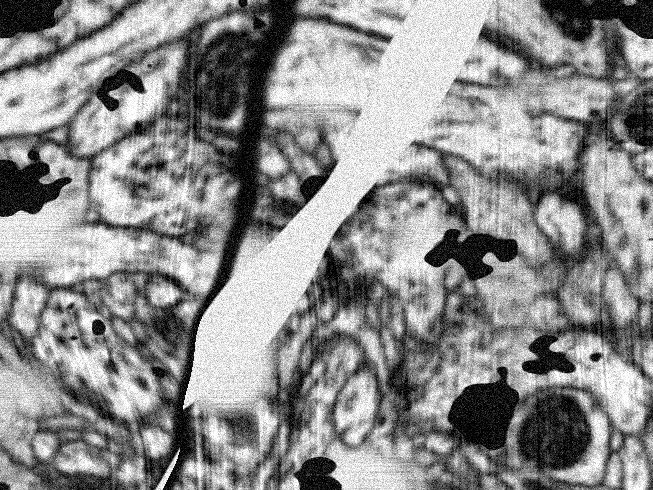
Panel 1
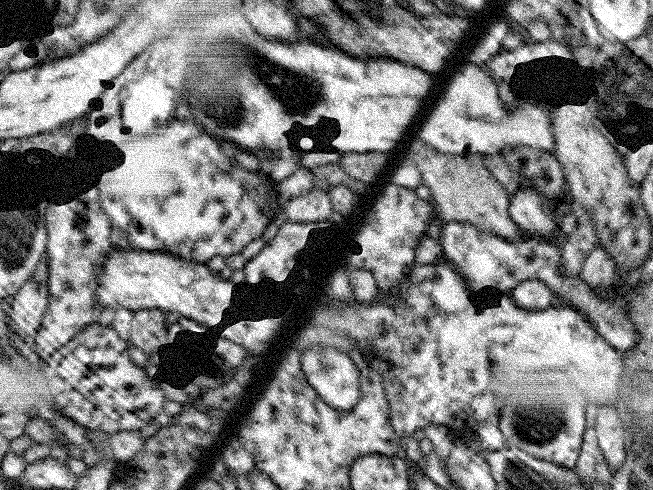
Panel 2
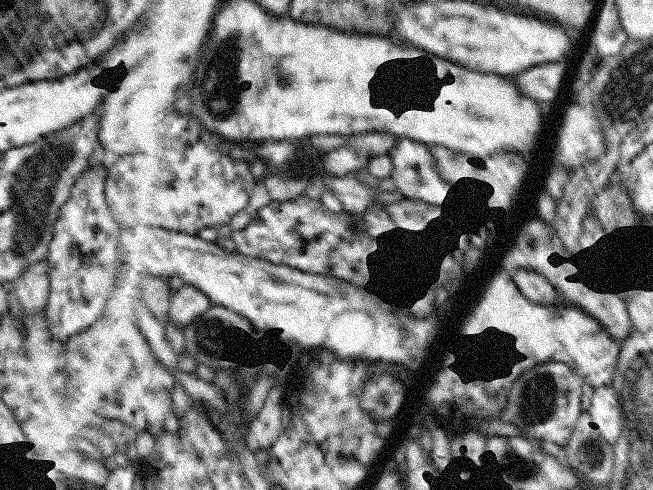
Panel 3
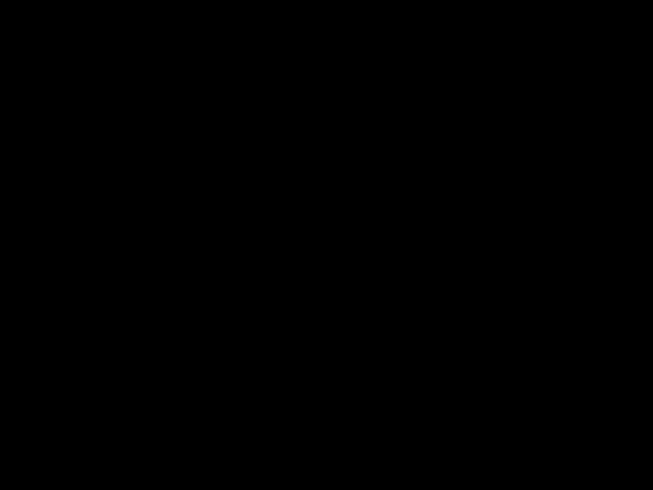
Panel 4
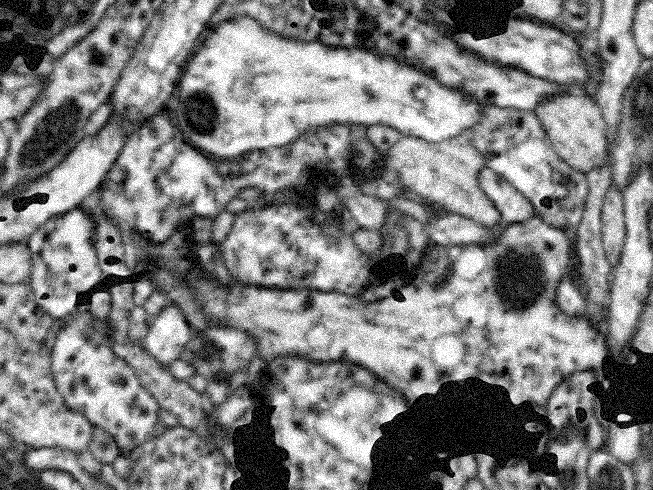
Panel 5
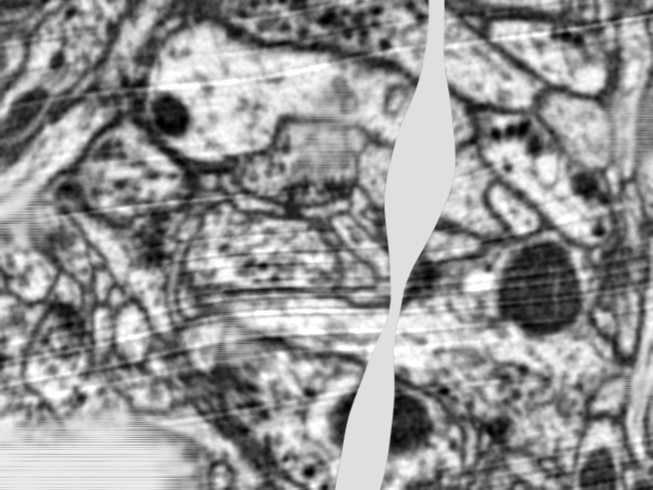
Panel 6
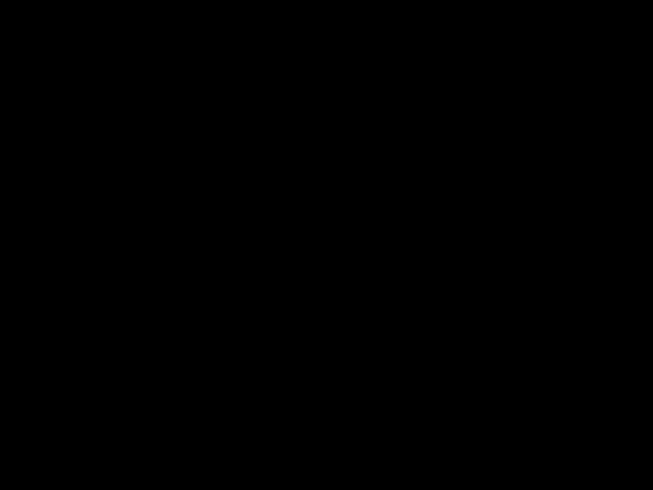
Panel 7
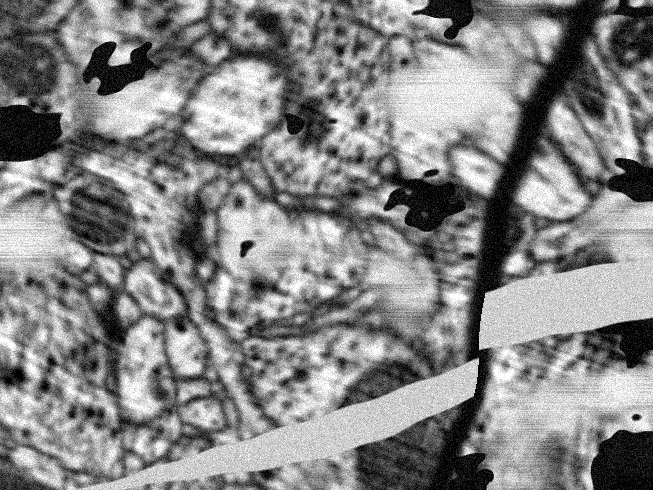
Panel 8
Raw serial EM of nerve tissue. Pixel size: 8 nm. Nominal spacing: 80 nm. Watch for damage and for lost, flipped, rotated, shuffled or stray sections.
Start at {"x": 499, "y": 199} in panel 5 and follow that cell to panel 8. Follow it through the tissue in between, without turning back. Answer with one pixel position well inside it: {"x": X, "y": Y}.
{"x": 485, "y": 177}

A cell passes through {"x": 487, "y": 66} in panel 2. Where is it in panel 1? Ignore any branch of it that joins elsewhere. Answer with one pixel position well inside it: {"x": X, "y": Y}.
{"x": 585, "y": 98}

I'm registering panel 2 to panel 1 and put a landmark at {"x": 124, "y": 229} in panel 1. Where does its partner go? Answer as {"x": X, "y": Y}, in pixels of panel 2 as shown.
{"x": 149, "y": 252}

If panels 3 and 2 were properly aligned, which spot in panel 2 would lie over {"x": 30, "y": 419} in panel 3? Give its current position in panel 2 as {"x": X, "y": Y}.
{"x": 7, "y": 411}

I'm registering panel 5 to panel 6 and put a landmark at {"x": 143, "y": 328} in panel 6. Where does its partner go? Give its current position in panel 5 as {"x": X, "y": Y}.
{"x": 181, "y": 339}

